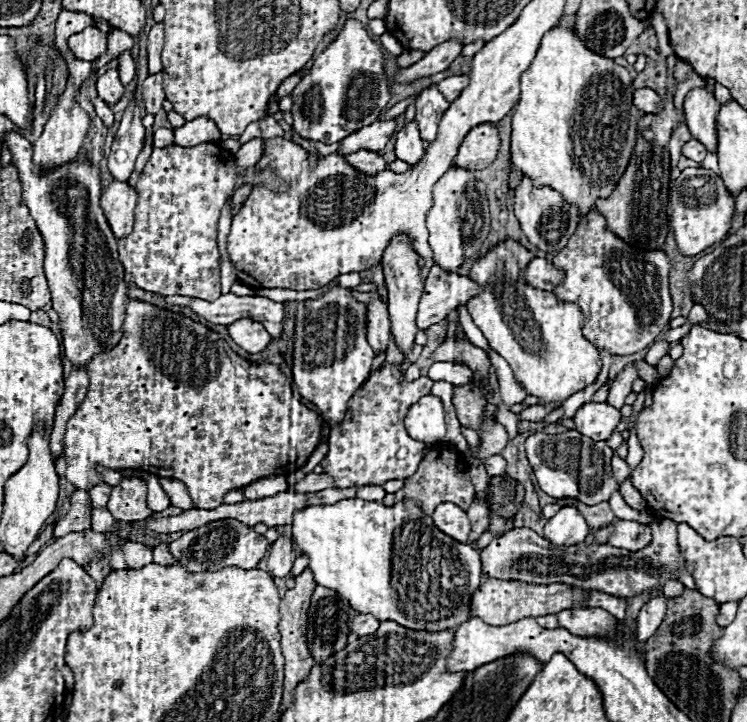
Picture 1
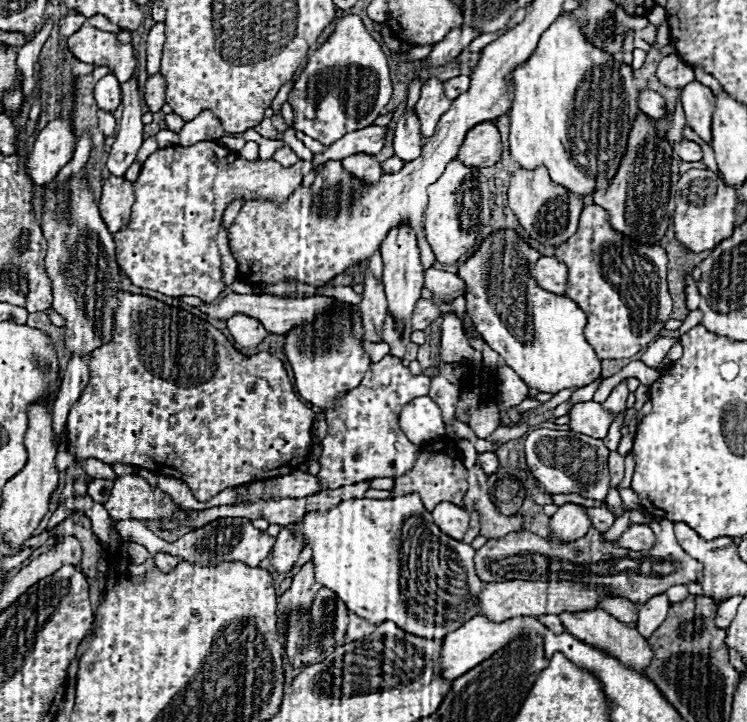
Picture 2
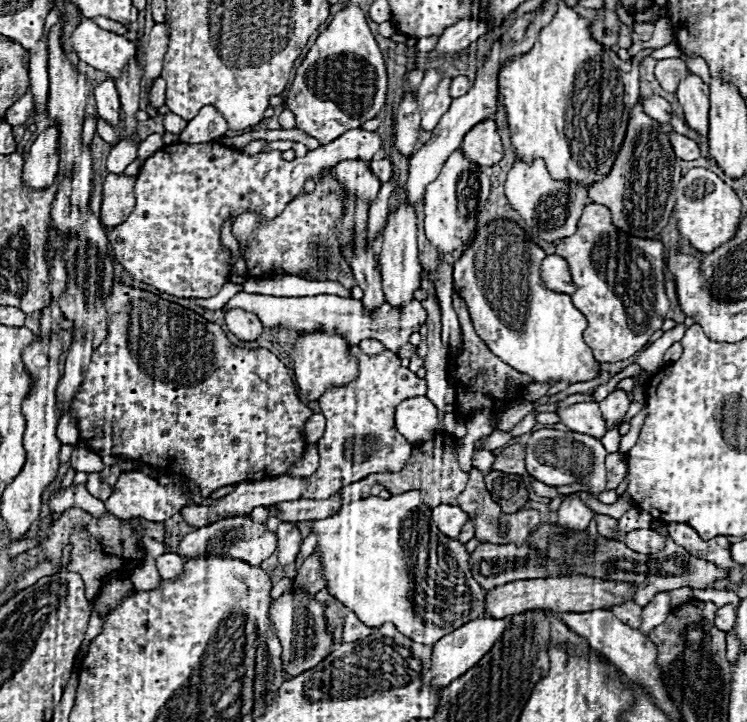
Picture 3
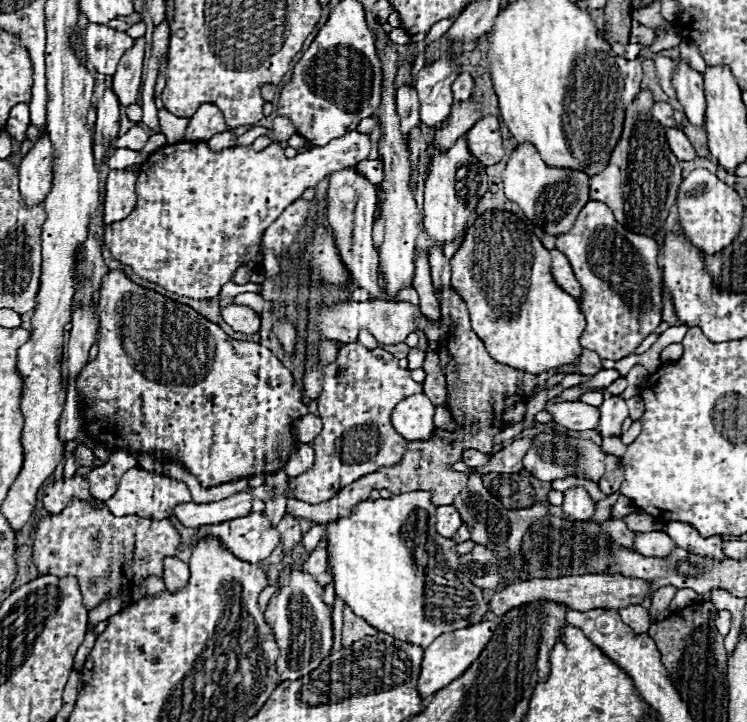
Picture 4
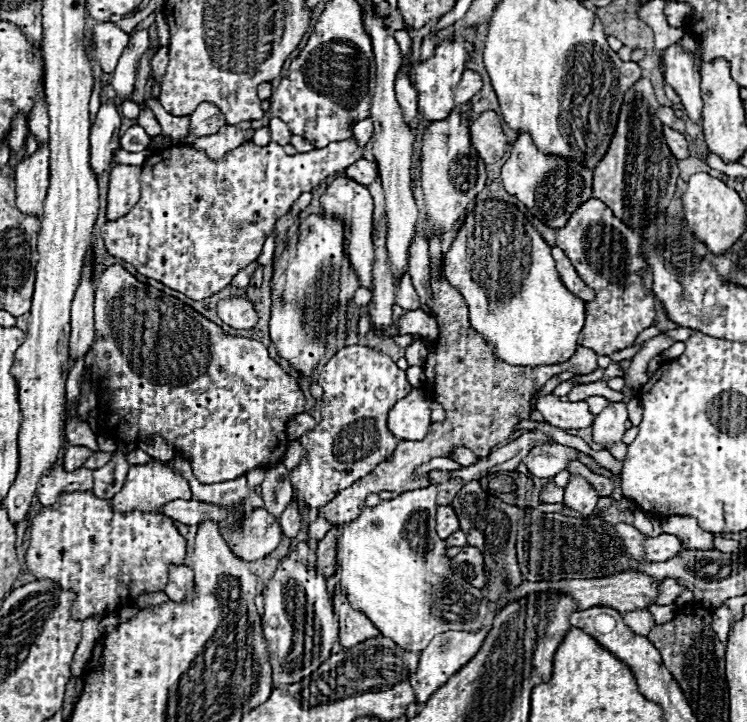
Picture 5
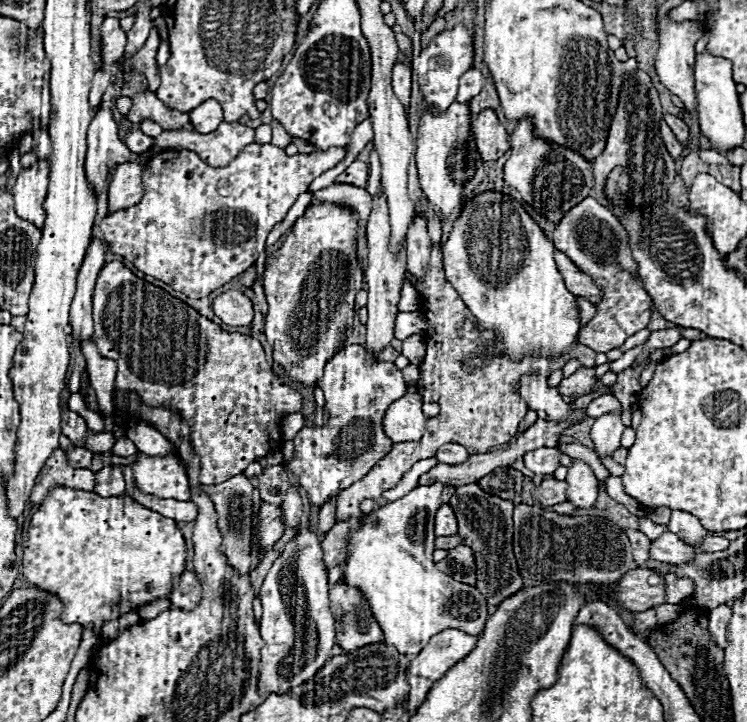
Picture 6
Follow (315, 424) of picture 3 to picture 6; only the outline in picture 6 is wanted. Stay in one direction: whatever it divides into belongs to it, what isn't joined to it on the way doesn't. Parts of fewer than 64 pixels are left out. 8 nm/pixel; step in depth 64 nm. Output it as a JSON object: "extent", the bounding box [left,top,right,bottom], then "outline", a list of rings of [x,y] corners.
{"extent":[280,412,306,440],"outline":[[[298,412],[286,414],[286,416],[280,420],[282,438],[284,438],[284,440],[292,440],[304,426],[306,426],[306,420],[304,420],[302,414],[298,414]]]}

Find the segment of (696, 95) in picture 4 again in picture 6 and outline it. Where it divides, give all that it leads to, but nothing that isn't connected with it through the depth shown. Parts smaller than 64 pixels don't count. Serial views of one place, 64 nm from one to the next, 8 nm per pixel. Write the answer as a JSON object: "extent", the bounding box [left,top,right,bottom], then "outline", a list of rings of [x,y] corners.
{"extent":[656,14,704,110],"outline":[[[664,14],[664,18],[660,18],[656,26],[658,26],[658,40],[660,40],[660,48],[656,56],[658,78],[672,94],[676,94],[684,102],[686,110],[696,110],[698,100],[696,100],[696,86],[694,86],[694,56],[696,56],[694,46],[704,34],[704,24],[700,20],[674,22],[670,20],[670,14]]]}

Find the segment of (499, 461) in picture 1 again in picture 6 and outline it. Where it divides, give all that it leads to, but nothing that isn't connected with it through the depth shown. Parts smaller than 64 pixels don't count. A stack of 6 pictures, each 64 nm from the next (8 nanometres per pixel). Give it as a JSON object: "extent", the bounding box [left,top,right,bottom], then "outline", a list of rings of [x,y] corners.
{"extent":[434,442,468,464],"outline":[[[448,442],[434,454],[434,458],[442,464],[460,464],[460,460],[468,458],[468,452],[464,446],[460,446],[456,442]]]}

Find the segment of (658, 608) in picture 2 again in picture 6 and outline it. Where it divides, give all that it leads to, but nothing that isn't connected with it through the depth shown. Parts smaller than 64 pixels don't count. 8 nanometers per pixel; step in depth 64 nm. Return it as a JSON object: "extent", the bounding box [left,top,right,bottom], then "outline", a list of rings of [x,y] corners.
{"extent":[666,572,694,604],"outline":[[[668,572],[666,576],[666,602],[680,604],[682,600],[694,596],[694,582],[686,576],[676,576]]]}

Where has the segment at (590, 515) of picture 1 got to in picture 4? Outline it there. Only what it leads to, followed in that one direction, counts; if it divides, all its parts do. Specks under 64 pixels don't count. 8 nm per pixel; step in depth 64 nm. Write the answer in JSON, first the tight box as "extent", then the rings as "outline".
{"extent":[602,520,636,552],"outline":[[[606,520],[602,522],[604,528],[608,528],[608,534],[624,548],[632,550],[634,552],[634,538],[636,538],[636,532],[632,532],[622,520]]]}

